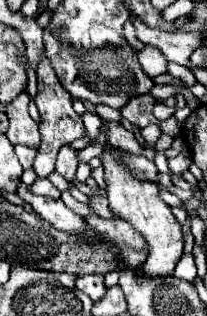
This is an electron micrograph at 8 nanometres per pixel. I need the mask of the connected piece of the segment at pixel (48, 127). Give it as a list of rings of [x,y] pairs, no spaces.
[[[43,55],[41,63],[37,67],[37,79],[39,79],[39,93],[35,97],[39,115],[41,115],[41,123],[39,123],[39,133],[41,133],[41,145],[39,145],[39,153],[37,159],[33,163],[33,169],[39,177],[47,177],[53,171],[53,163],[57,159],[57,153],[63,145],[69,145],[75,139],[81,139],[85,135],[85,127],[83,127],[83,119],[81,115],[77,115],[73,111],[73,99],[71,95],[63,89],[63,85],[59,83],[57,75],[53,73],[49,59]]]

